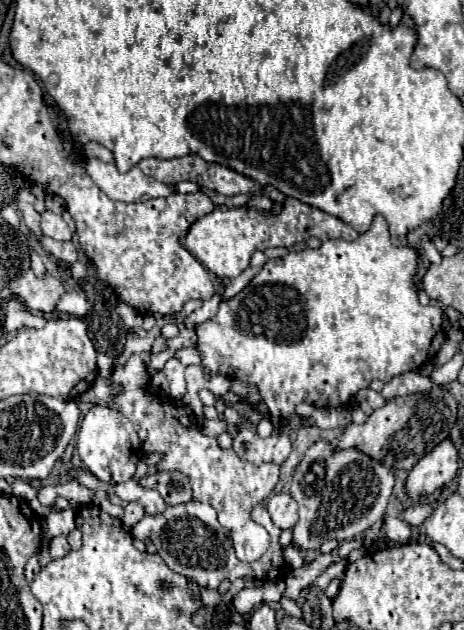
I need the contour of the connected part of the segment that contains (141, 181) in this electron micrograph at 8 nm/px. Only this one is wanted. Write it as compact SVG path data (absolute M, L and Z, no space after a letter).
M88 158L86 172L100 186L100 190L106 192L112 200L122 200L128 204L148 202L152 198L166 198L176 192L174 186L152 180L138 166L122 174L118 172L114 162L106 164L106 162L100 162L98 158Z

